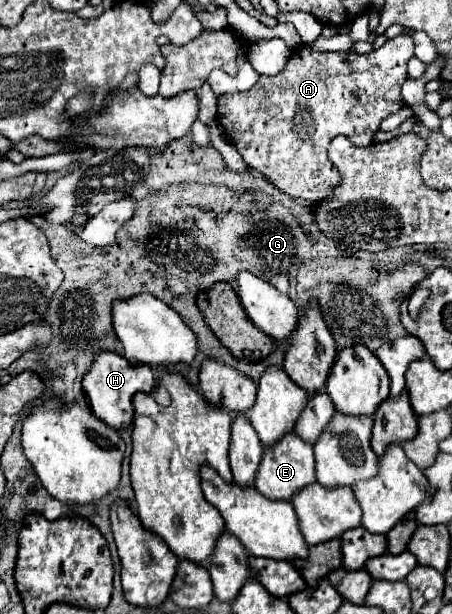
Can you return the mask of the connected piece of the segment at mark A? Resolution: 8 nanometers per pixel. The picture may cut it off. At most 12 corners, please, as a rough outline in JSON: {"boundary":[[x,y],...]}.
{"boundary":[[411,31],[367,55],[301,45],[219,95],[251,169],[319,203],[331,139],[403,107]]}

